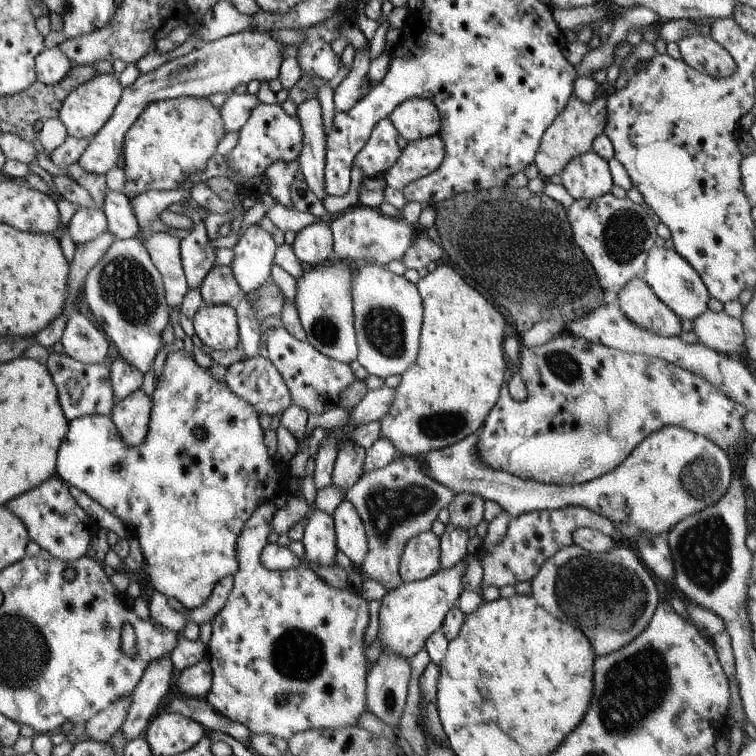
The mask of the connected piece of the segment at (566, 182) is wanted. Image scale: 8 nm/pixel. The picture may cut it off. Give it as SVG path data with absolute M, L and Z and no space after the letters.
M589 150L572 159L559 174L561 186L573 200L593 200L611 190L607 161Z

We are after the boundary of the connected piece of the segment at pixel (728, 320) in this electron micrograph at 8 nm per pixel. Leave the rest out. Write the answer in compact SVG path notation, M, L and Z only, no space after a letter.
M703 311L693 320L693 330L697 342L707 348L737 357L744 352L744 332L740 319L727 316L723 311Z

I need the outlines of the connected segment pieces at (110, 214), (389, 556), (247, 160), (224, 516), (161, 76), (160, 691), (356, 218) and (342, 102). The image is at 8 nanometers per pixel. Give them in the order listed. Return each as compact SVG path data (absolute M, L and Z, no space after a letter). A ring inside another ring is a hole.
M106 186L104 188L101 207L106 218L106 230L114 236L114 240L134 238L137 232L140 232L133 216L132 208L129 206L129 199L125 196L125 193L113 192Z
M398 455L391 462L397 462L397 488L391 472L385 466L363 473L353 486L350 486L344 498L357 511L363 522L367 537L367 554L359 566L362 578L371 577L385 585L386 592L402 583L398 573L401 549L413 535L429 531L440 508L447 507L452 490L435 482L423 472L420 459L407 455Z
M259 103L253 110L251 110L247 122L238 130L238 137L235 146L226 154L226 163L236 172L236 176L231 180L238 186L239 190L244 194L254 193L258 195L256 191L250 187L243 187L242 184L247 179L252 179L258 174L264 172L264 170L277 161L295 161L300 153L302 145L302 130L299 126L298 120L294 117L290 117L279 107L274 104Z
M179 348L166 353L159 379L154 382L154 389L150 400L152 402L147 432L142 443L137 446L127 446L119 436L110 416L87 415L68 422L68 429L64 440L56 452L55 475L69 487L75 487L84 492L89 498L97 501L108 513L118 518L128 528L130 536L134 536L139 543L144 558L144 570L147 572L149 584L154 590L164 594L166 598L175 598L185 610L201 606L211 594L213 586L226 576L233 576L237 568L234 560L234 548L238 532L243 528L251 513L263 502L272 500L275 496L288 496L292 492L292 478L287 470L287 463L275 460L267 455L267 448L263 444L264 430L259 427L258 414L244 398L239 398L229 390L225 381L211 377L208 368L200 367L193 359L191 352ZM195 428L200 428L204 435L197 438L193 434Z
M247 29L207 41L203 46L189 53L165 61L159 67L140 74L137 80L122 88L118 103L114 106L107 122L91 137L87 148L77 163L83 170L104 175L113 165L119 164L122 154L123 138L127 129L135 122L139 113L150 102L179 97L206 97L215 92L231 94L235 86L249 81L269 81L277 78L279 64L285 58L283 46L269 35L269 31Z
M169 655L147 663L139 682L133 687L126 717L119 728L127 740L141 735L148 722L160 712L159 704L174 680L171 670Z
M409 201L395 217L382 215L378 209L363 207L357 204L344 214L340 214L327 222L331 231L332 254L335 259L348 259L356 263L387 264L391 260L400 260L403 253L413 242L415 236L422 232L417 217L423 206L418 202Z
M367 40L367 45L354 52L350 69L343 74L337 84L333 85L332 101L339 113L349 110L364 93L361 86L366 86L365 76L370 61L368 44L369 41Z

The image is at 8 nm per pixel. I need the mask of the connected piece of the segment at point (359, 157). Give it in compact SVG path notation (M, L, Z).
M385 117L376 122L365 144L354 154L352 166L359 166L362 178L383 177L383 174L397 162L400 155L397 146L398 132Z

